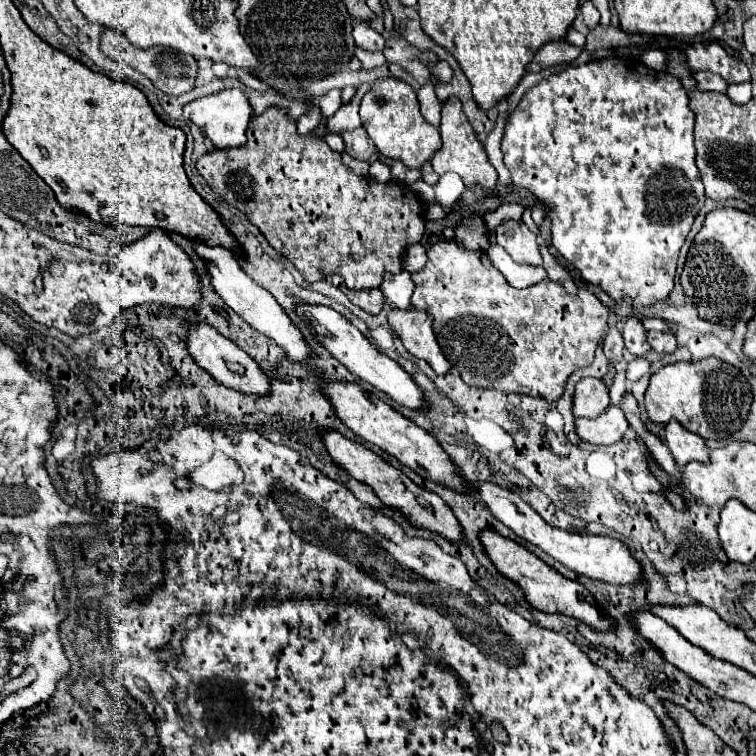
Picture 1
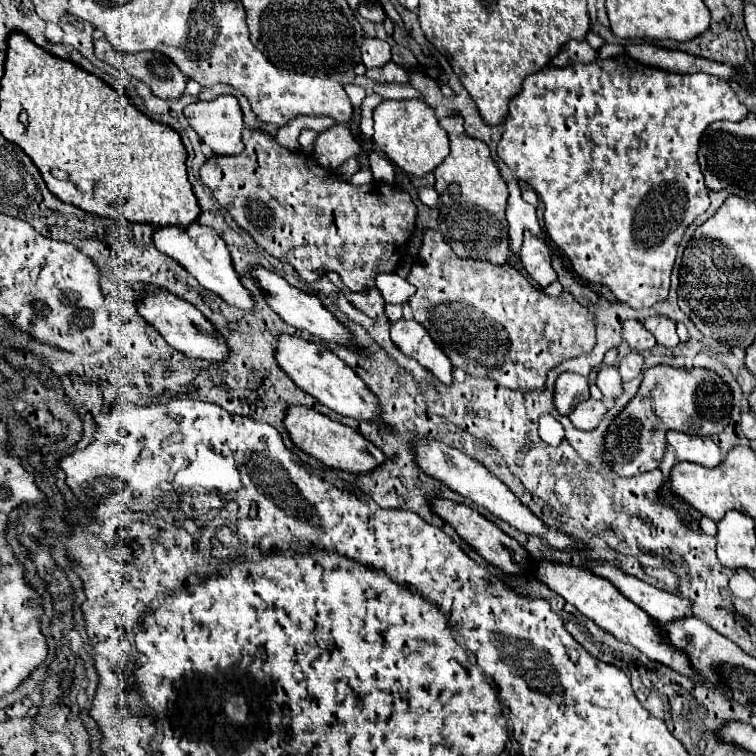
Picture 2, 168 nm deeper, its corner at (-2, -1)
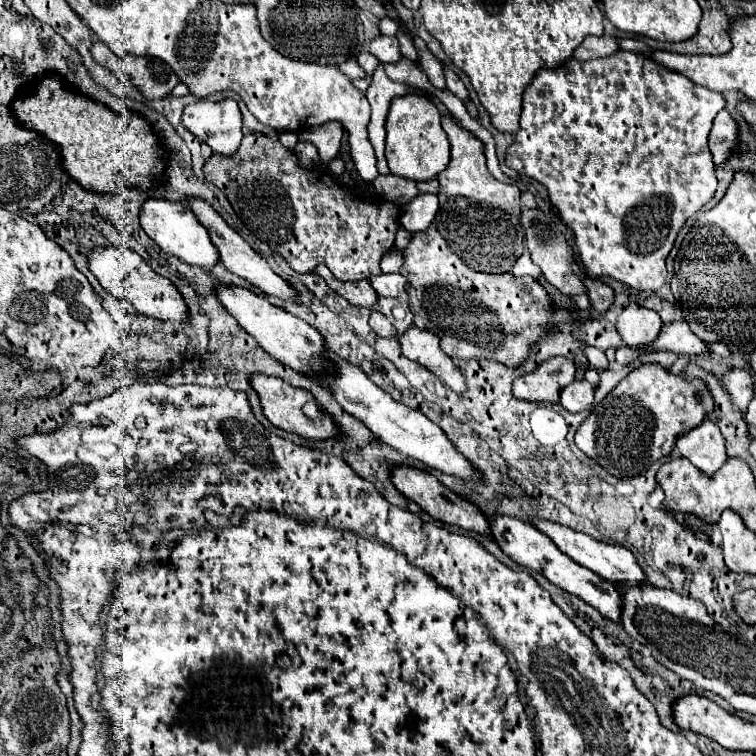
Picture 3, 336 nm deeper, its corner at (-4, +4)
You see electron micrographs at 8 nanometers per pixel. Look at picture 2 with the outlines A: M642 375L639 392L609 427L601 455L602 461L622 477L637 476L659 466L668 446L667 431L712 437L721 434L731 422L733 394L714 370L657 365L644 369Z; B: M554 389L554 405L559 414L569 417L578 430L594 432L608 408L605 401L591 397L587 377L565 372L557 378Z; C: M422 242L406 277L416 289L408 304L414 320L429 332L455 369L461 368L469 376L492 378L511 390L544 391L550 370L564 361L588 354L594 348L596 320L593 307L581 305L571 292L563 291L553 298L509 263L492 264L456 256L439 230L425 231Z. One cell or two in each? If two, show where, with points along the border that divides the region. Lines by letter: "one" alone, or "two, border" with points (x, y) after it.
A: one
B: two, border (591, 398), (582, 400), (567, 416)
C: one

